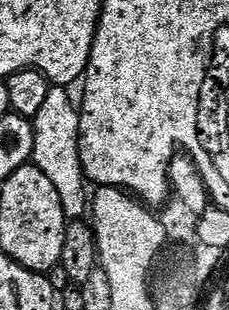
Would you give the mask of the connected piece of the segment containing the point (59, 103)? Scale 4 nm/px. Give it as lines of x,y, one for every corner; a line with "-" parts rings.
52,86
49,97
41,104
41,109
35,114
33,126
33,166
41,169
49,181
53,181
53,189
57,189
57,197
61,197
63,212
68,220
79,221
89,211
88,180
83,174
81,157
79,156
79,113
80,108
71,100
72,92
66,87

